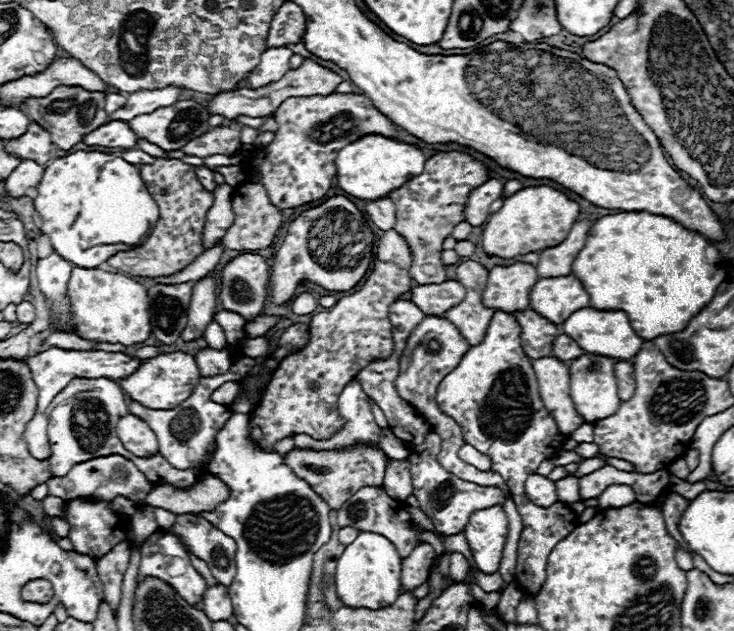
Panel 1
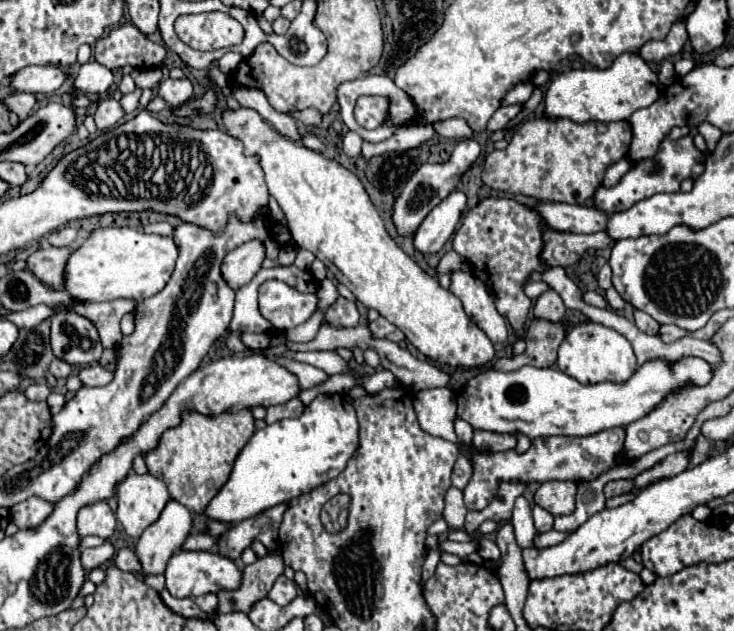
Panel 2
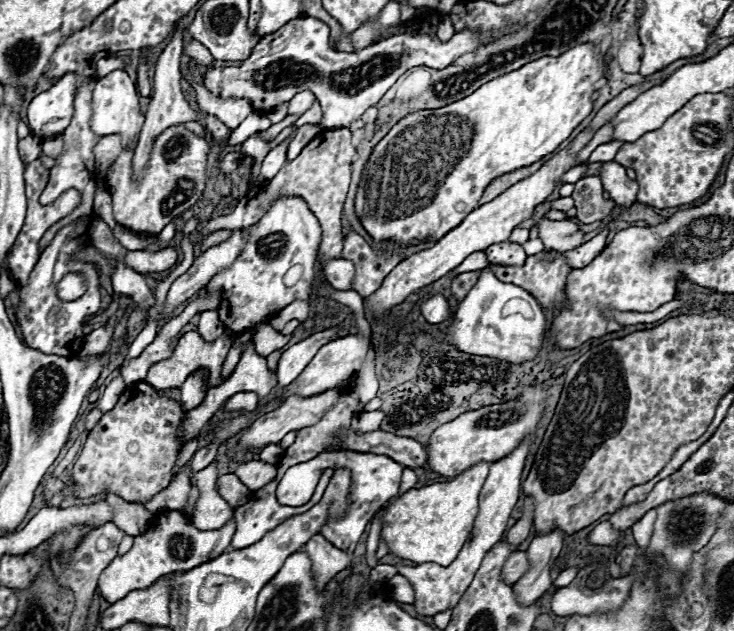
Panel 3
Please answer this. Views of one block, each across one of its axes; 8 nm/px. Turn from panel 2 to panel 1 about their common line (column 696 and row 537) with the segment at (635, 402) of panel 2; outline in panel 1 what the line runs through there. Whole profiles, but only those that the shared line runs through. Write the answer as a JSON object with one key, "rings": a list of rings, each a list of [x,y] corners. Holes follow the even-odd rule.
{"rings":[[[360,532],[360,536],[350,546],[346,546],[338,560],[336,594],[350,608],[378,610],[390,606],[402,592],[400,570],[402,558],[388,538],[374,532]]]}

